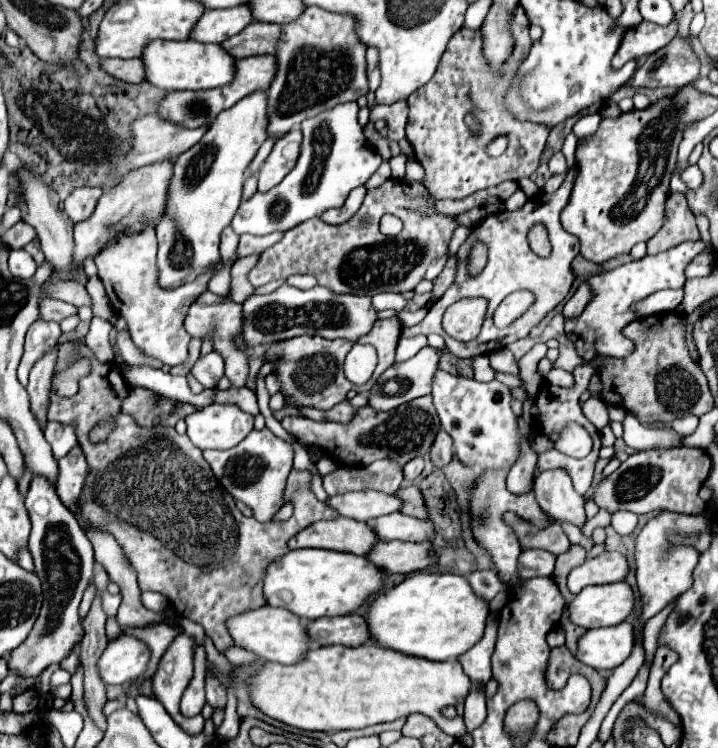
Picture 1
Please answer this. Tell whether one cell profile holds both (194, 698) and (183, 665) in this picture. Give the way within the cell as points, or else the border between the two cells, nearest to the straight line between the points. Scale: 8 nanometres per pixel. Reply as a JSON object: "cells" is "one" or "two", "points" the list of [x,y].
{"cells":"two","points":[[201,714],[193,717],[183,716],[180,711],[180,703],[185,690],[194,676],[195,648],[198,645],[204,645]]}

